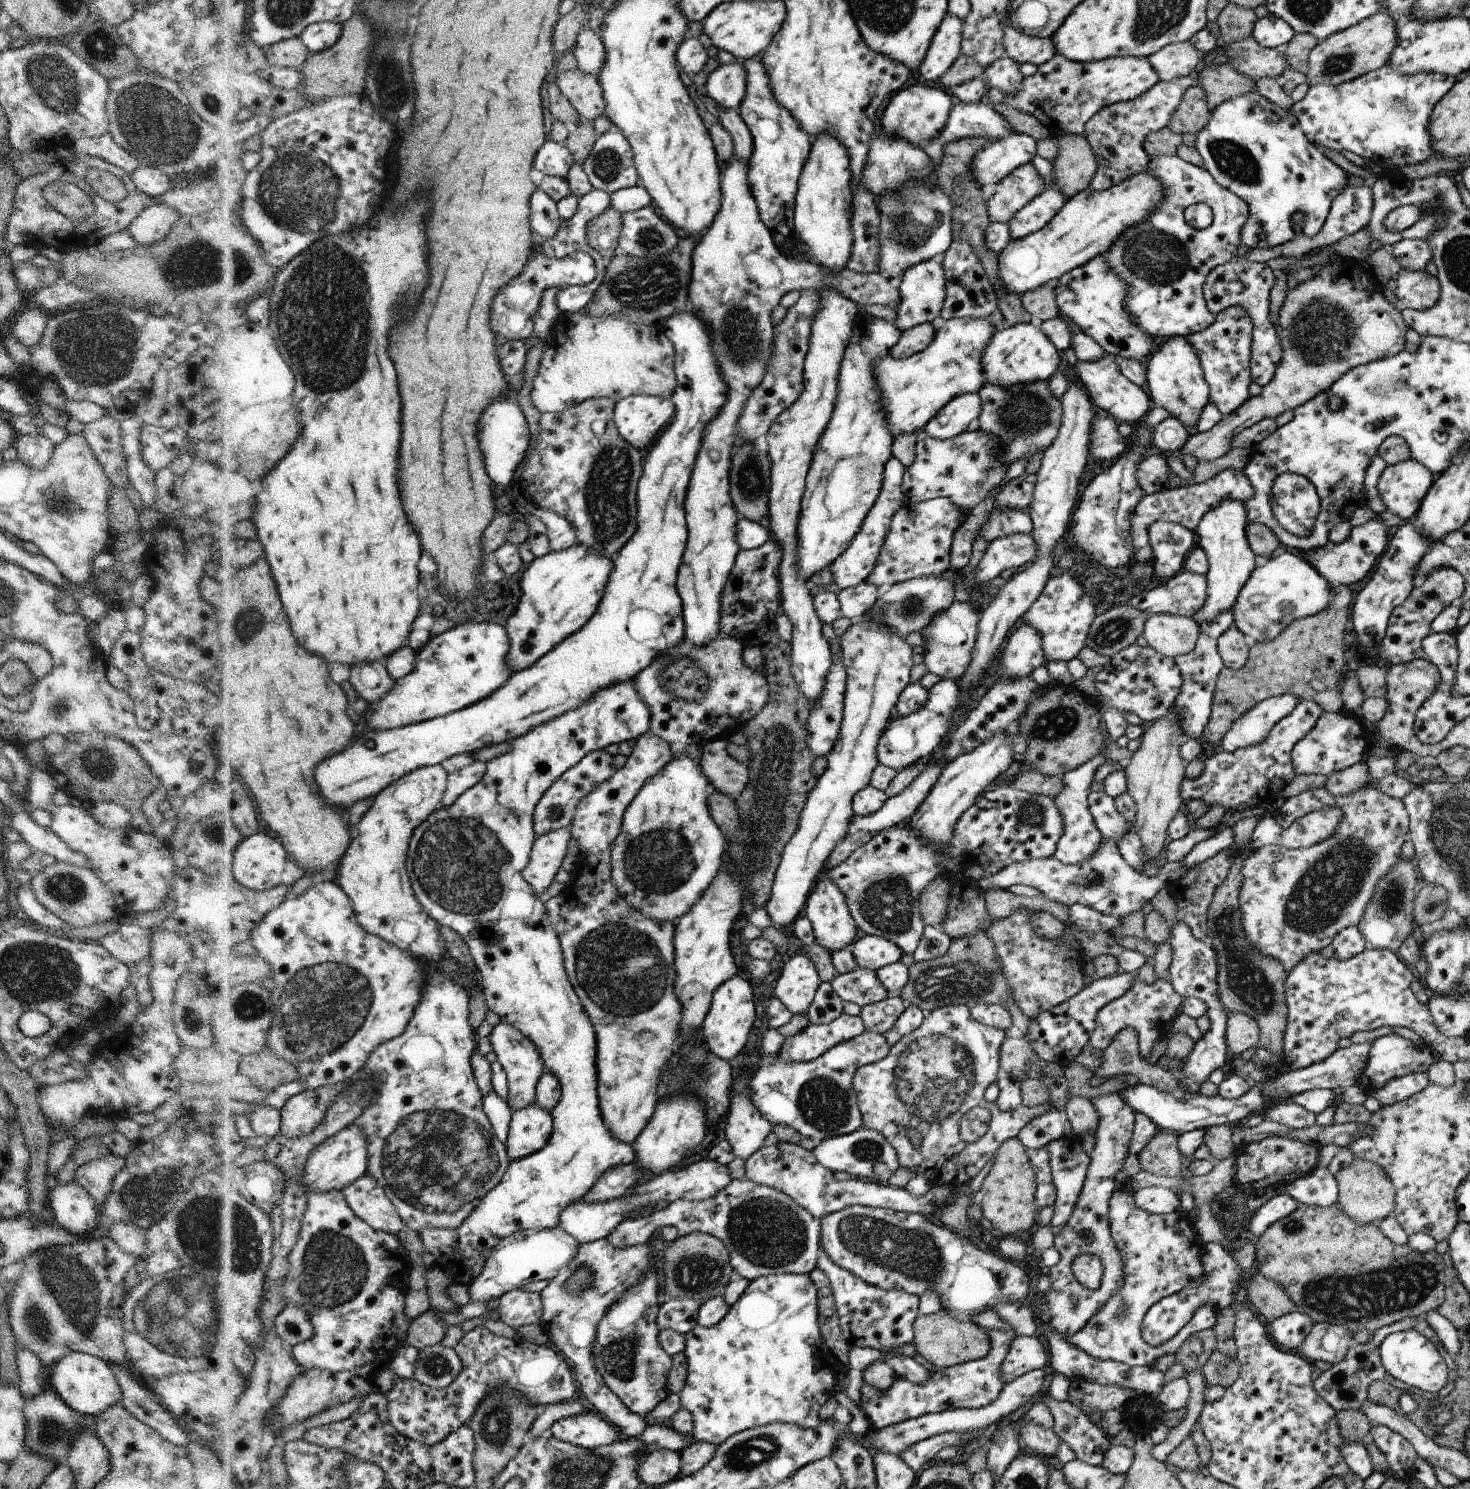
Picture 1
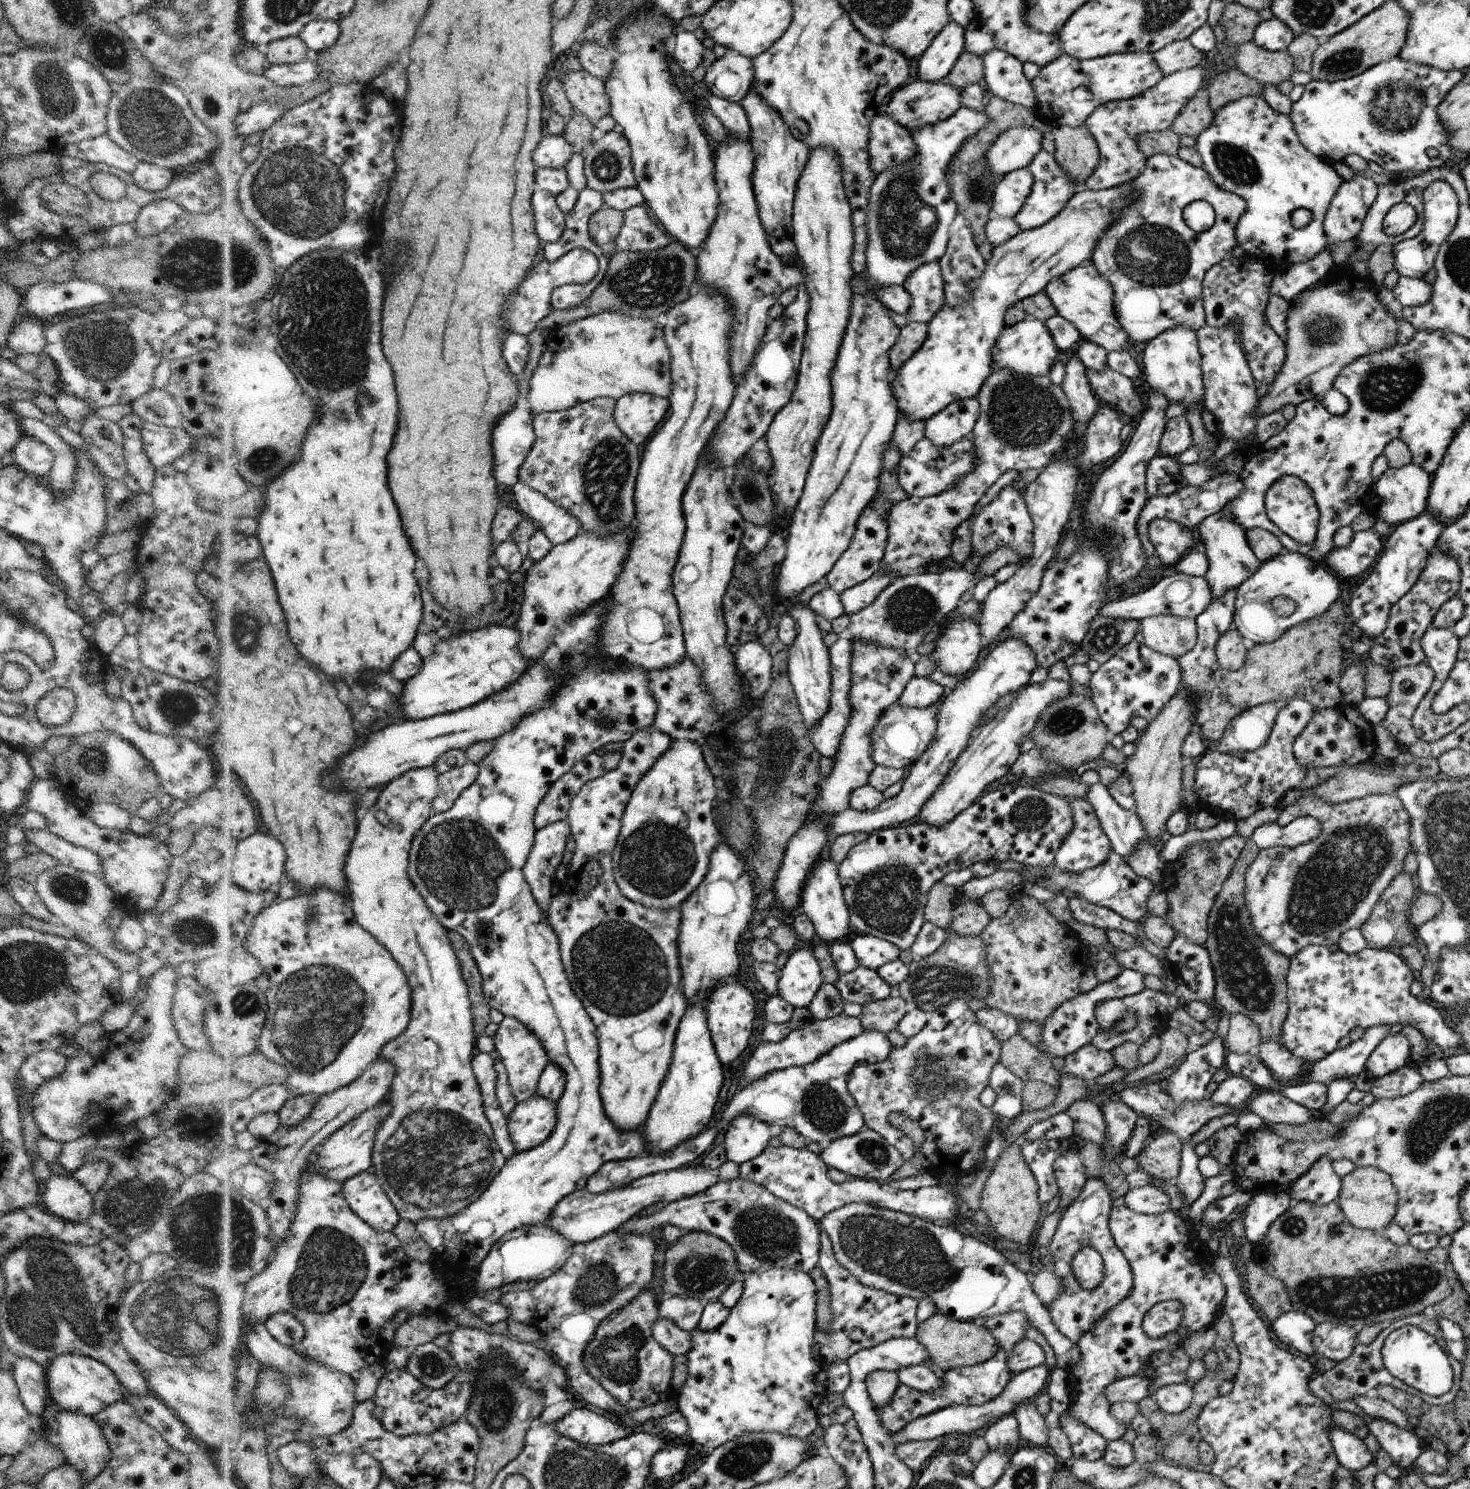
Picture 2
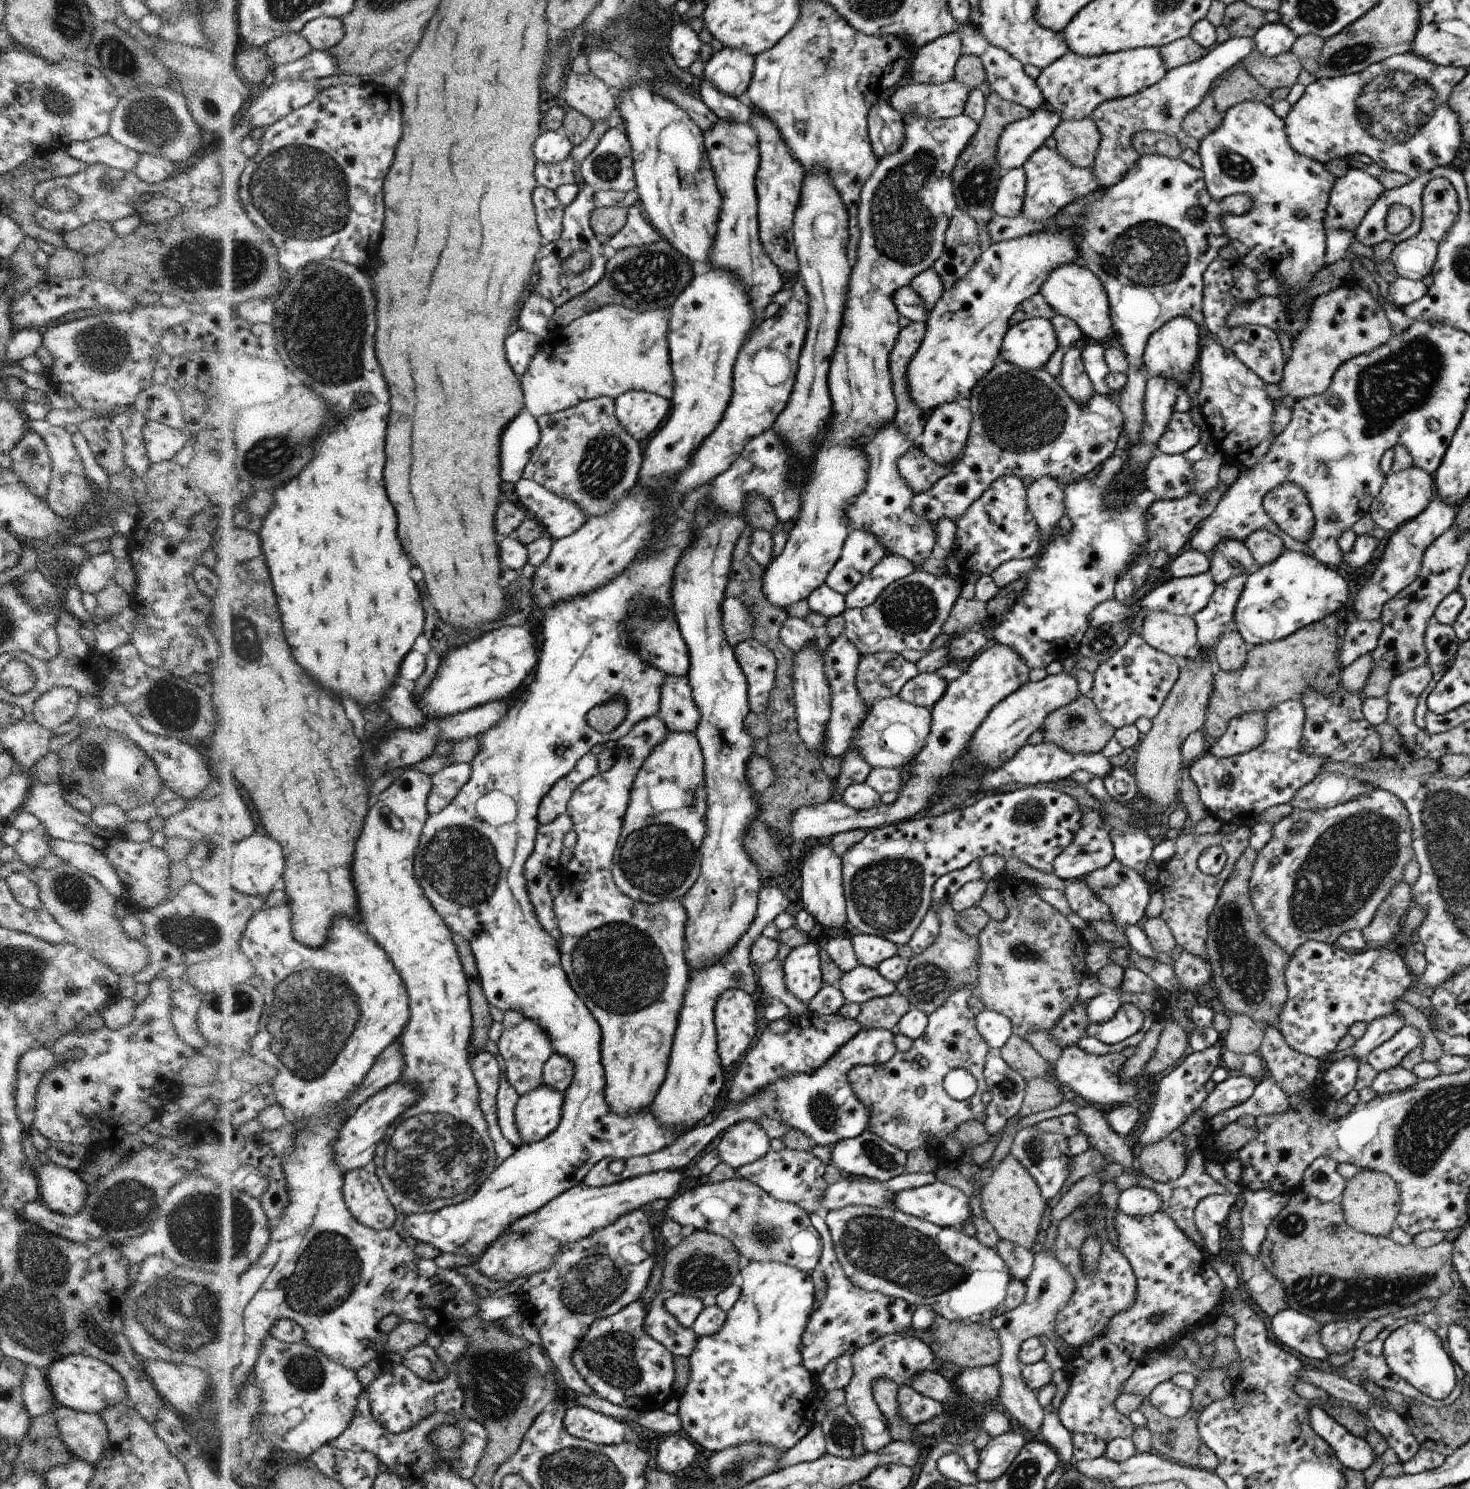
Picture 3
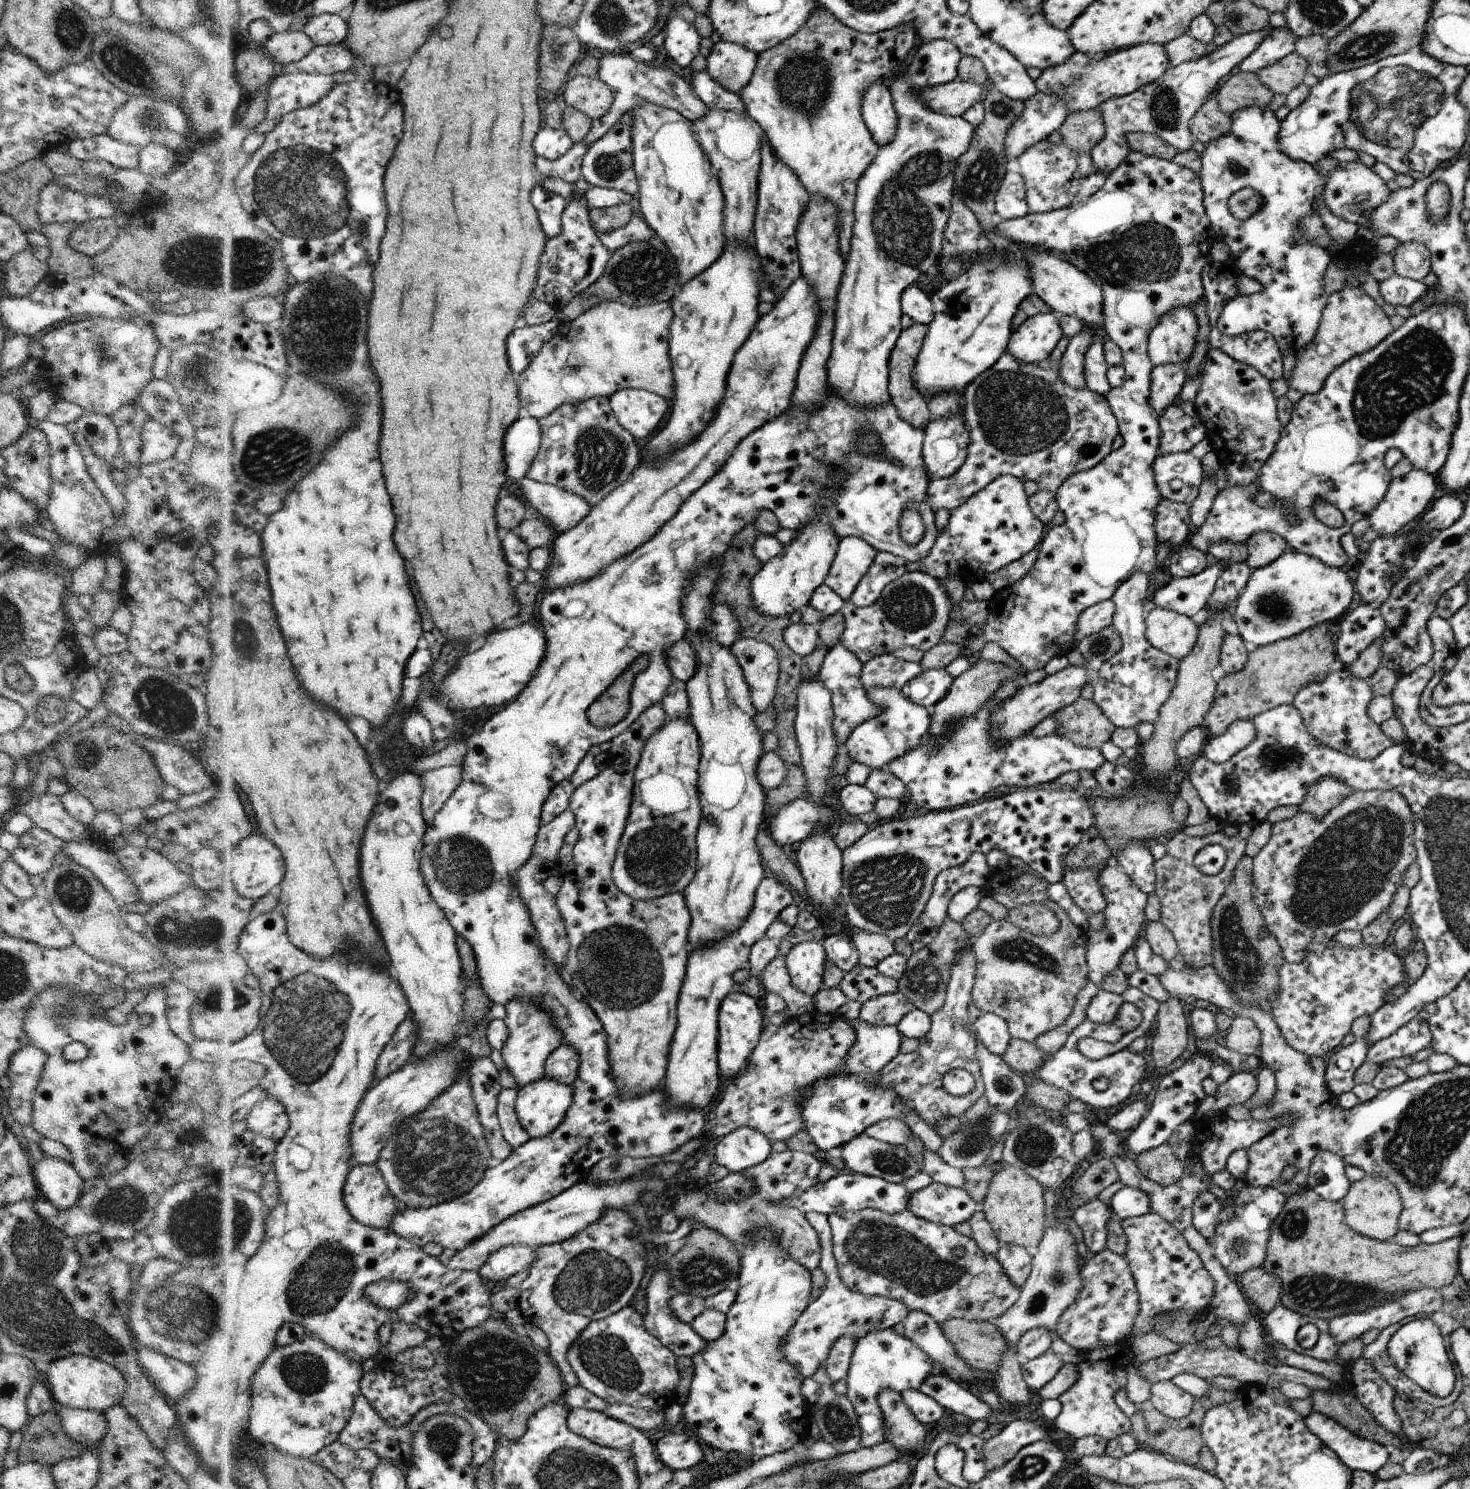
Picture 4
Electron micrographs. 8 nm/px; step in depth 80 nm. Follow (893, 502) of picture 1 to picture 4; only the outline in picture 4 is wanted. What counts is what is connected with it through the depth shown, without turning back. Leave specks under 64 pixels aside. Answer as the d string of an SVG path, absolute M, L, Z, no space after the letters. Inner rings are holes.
M844 537L838 545L836 560L825 578L825 584L848 601L877 554L878 550L863 538Z

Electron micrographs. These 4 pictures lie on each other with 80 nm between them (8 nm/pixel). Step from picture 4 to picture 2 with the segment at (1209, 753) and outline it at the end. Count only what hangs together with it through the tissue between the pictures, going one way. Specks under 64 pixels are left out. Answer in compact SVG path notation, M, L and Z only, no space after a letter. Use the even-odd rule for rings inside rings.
M1282 699L1245 710L1229 722L1224 736L1215 744L1221 753L1250 752L1264 746L1274 726L1276 716L1290 702Z

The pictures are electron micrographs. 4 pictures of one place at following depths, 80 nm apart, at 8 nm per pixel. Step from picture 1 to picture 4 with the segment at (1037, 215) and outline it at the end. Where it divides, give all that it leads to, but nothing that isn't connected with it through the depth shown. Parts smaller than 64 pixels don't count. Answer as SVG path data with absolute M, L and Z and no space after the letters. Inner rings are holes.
M1046 139L1026 149L1018 158L1018 164L1030 213L1049 213L1084 202L1097 193L1107 179L1092 162L1090 152L1074 151L1068 144L1053 144Z

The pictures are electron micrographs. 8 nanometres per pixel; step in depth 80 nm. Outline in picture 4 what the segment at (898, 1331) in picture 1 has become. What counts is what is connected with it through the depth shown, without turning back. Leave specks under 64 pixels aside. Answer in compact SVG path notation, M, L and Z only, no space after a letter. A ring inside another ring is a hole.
M810 1211L805 1215L820 1235L821 1262L819 1267L826 1275L826 1282L823 1293L815 1301L810 1302L808 1309L801 1314L797 1324L793 1326L789 1337L785 1338L781 1349L785 1351L786 1358L805 1375L805 1378L810 1378L825 1364L829 1352L839 1338L851 1336L857 1343L869 1332L894 1329L898 1323L903 1323L907 1319L909 1308L898 1299L889 1299L882 1295L866 1296L851 1291L839 1275L833 1255L831 1226L827 1216L816 1211Z

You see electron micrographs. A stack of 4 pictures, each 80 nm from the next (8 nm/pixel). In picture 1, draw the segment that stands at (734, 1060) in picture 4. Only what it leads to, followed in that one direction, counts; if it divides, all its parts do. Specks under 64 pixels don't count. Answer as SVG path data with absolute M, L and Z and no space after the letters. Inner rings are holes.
M738 975L729 978L716 990L709 1014L701 1026L701 1036L710 1052L720 1058L732 1060L742 1050L742 1046L748 1040L748 1032L754 1024L754 1018L756 1018L756 1012L754 1012L756 1006L752 1002L752 996L754 996L754 992L752 992L748 980L744 980Z

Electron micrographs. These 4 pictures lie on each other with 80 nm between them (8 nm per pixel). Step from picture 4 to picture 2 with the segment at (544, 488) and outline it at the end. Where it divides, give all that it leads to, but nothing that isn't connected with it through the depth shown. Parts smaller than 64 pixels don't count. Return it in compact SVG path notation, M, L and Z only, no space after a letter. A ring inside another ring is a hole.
M519 480L514 485L513 493L517 508L542 529L554 545L568 542L581 532L579 520L548 500L540 491Z

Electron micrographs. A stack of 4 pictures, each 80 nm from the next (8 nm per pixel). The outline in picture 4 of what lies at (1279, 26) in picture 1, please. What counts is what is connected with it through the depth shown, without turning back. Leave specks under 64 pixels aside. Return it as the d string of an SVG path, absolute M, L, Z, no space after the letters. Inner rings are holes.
M1280 27L1272 28L1273 32L1264 42L1239 65L1240 71L1256 73L1257 70L1270 66L1284 58L1287 54L1295 52L1297 37L1290 30Z

